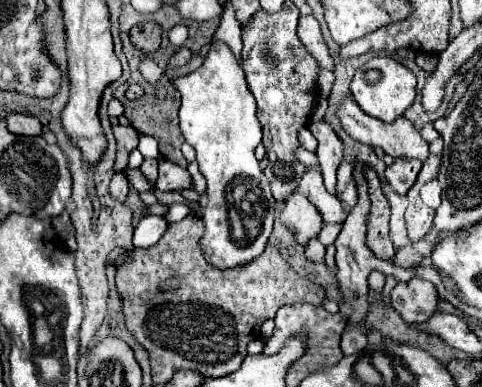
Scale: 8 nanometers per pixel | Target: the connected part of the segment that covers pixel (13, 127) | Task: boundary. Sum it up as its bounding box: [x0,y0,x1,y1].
[6,113,42,137]

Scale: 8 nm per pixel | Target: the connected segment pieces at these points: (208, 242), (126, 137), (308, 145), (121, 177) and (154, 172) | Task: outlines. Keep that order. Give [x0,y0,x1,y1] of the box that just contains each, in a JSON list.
[[174,41,276,269],[114,125,138,171],[300,127,318,151],[110,173,130,201],[140,159,158,183]]

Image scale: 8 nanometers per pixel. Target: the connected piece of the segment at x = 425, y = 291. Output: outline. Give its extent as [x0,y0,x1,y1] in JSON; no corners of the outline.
[390,279,438,323]

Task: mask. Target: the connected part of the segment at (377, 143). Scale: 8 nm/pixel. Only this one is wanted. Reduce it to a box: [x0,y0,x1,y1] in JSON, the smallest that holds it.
[340,97,428,161]

